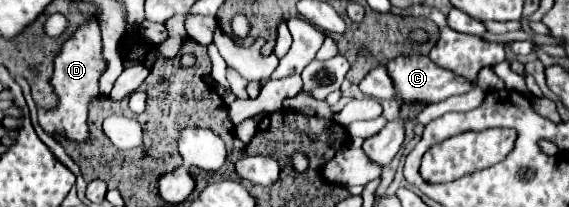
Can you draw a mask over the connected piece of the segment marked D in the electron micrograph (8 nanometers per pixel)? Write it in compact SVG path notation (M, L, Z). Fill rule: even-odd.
M90 20L86 26L80 26L78 32L68 42L64 42L60 54L54 58L52 86L54 86L54 92L60 96L60 104L54 112L46 112L38 108L40 126L48 134L62 132L76 142L88 140L87 117L90 98L98 96L98 80L104 74L104 70L106 70L106 60L102 56L100 26L96 20Z

